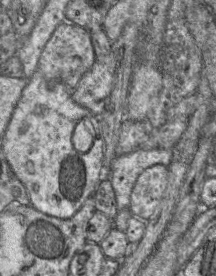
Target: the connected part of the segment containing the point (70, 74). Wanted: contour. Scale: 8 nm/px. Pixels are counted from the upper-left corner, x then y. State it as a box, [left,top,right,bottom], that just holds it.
[38,20,96,91]

